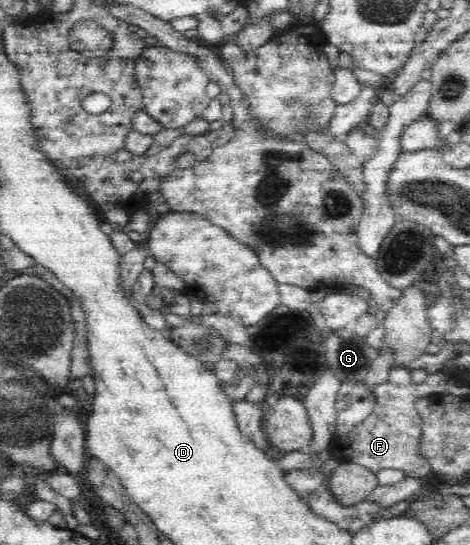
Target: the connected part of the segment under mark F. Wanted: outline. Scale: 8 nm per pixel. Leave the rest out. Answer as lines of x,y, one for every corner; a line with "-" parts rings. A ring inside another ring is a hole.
392,369
389,379
382,385
377,387
375,392
376,405
373,412
362,422
359,423
353,431
348,435
349,439
343,441
343,449
351,449
351,451
335,451
333,457
337,459
345,459
348,462
355,462
363,467
367,467
377,473
381,470
401,470
404,471
409,477
421,480
425,475
431,473
429,464
425,458
419,454
419,439
421,437
421,428
423,426
422,420
416,411
416,400
428,396
429,394
439,394
446,391
446,382
448,381
445,373
437,371
431,373
423,383
413,383
402,369

